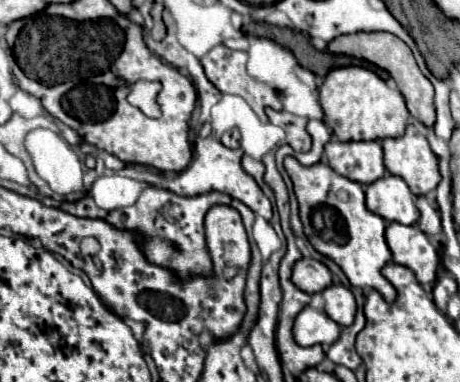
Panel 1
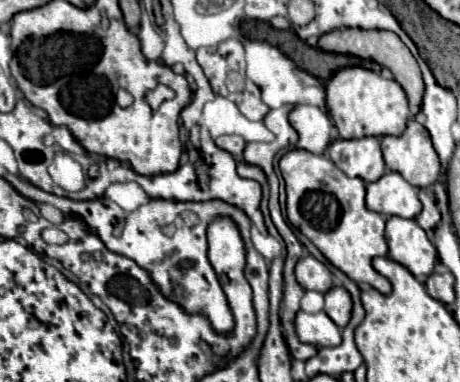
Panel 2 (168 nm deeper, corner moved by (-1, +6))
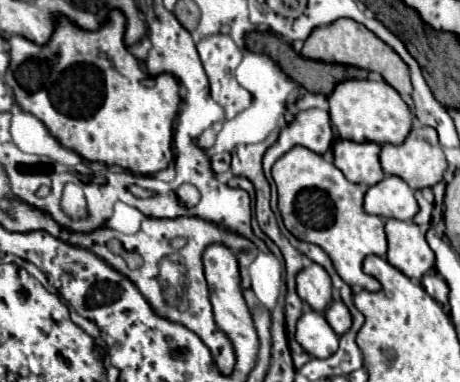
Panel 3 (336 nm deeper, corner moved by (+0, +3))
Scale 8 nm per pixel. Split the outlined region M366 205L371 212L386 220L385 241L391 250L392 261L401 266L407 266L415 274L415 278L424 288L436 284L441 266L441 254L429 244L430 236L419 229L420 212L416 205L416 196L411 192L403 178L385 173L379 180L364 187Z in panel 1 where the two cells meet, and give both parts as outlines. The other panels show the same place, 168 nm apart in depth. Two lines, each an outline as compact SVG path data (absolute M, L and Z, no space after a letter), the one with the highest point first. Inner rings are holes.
M385 173L379 180L364 187L366 205L386 223L399 222L410 226L419 221L416 196L403 178Z
M399 222L386 223L385 241L391 250L392 261L407 266L424 288L436 284L441 266L441 254L429 244L430 236L419 229L419 225L410 226Z

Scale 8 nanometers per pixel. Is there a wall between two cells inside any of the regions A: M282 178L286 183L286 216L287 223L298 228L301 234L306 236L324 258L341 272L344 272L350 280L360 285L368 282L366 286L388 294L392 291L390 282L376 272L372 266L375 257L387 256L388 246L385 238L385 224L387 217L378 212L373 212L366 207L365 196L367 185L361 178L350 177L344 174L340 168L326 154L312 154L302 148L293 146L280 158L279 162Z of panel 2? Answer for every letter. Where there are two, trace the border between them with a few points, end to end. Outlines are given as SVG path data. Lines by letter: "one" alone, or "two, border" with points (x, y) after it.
A: one

